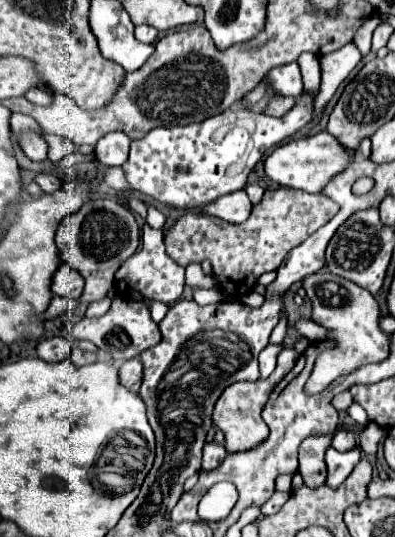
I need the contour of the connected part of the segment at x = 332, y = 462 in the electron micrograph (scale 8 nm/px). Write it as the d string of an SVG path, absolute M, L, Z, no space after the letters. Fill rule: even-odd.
M329 447L327 453L325 453L325 463L327 463L327 469L329 469L327 485L331 485L331 489L337 489L337 485L341 485L349 477L349 473L355 469L359 459L361 459L359 447L345 451L345 453Z

